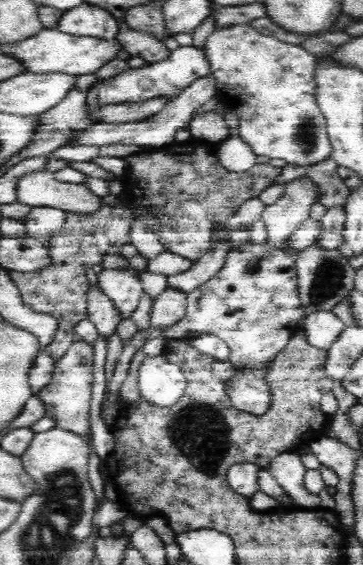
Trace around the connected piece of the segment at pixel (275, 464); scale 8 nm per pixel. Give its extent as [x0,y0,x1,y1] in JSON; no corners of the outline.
[269,450,322,509]

